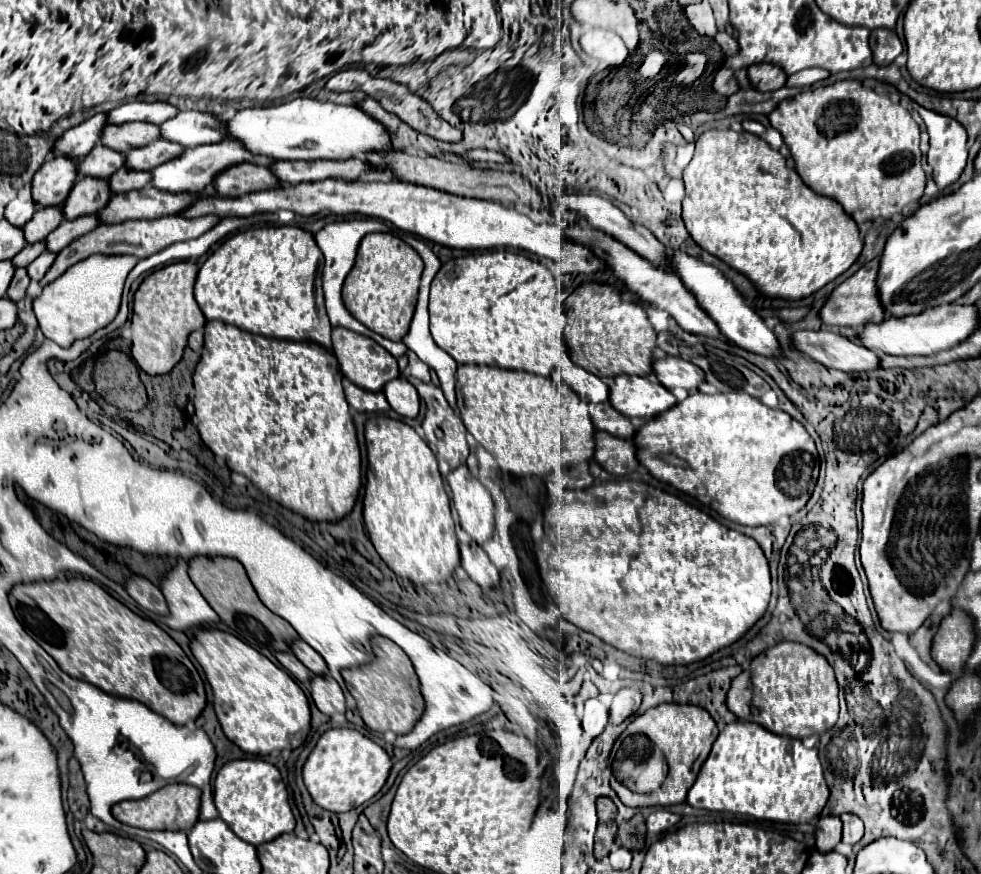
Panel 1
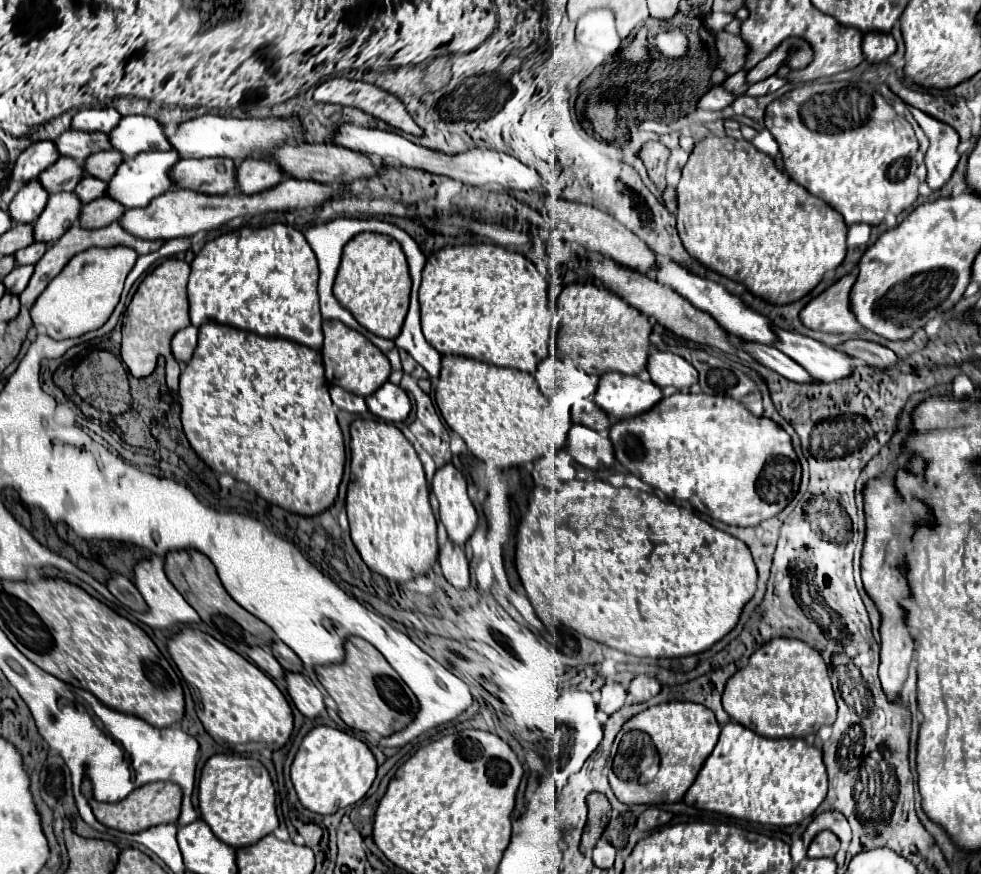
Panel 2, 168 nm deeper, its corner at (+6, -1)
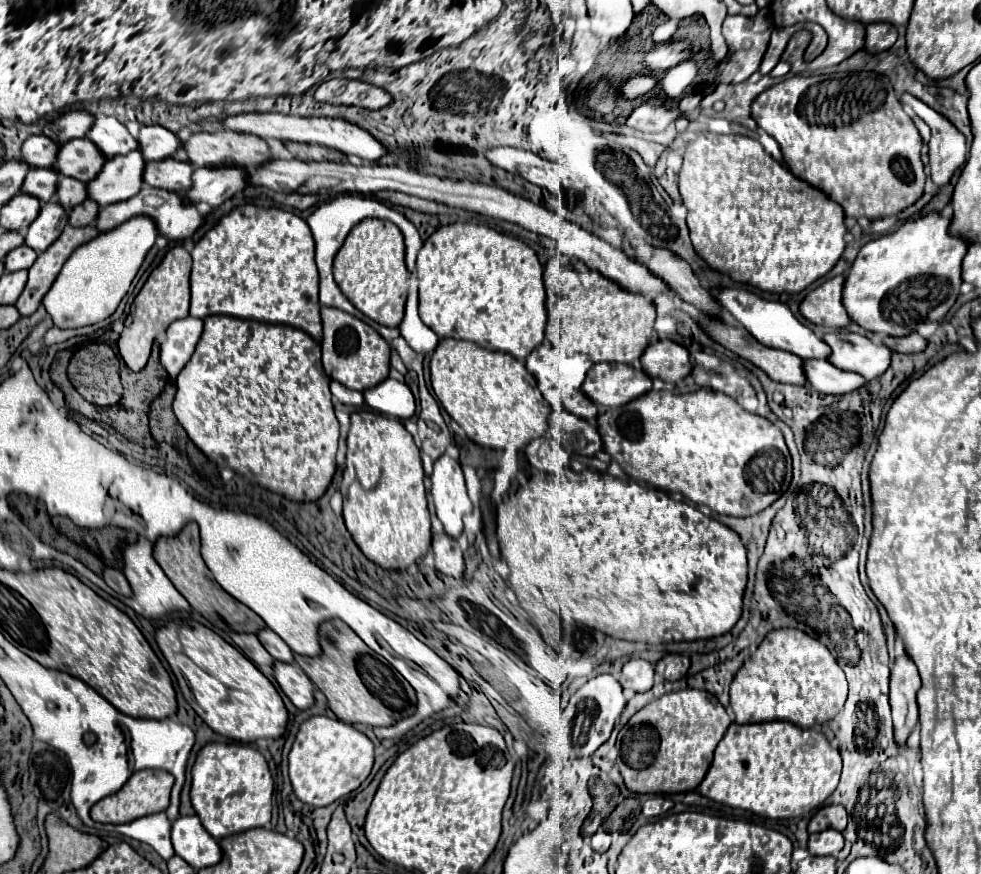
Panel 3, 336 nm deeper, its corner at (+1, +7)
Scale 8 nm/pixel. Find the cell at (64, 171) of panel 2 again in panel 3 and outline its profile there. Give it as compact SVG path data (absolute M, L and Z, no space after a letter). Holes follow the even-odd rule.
M35 168L35 170L27 172L21 192L39 198L39 202L43 204L55 196L57 180L59 180L59 174L53 168Z

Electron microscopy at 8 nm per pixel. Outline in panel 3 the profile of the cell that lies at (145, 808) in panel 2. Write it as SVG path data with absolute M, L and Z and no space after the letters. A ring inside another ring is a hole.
M139 770L139 772L133 772L131 778L125 782L125 786L99 800L89 816L95 820L95 822L109 822L109 824L125 824L125 822L131 822L131 820L137 820L141 816L147 816L147 814L155 814L155 812L163 812L167 806L169 806L169 792L171 792L171 786L173 786L173 776L165 770Z

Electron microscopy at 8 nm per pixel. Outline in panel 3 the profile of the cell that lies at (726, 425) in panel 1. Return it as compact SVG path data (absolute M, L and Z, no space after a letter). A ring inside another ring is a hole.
M649 390L627 402L627 406L599 414L597 426L599 434L603 434L603 450L625 470L627 476L633 480L645 480L665 492L679 492L689 502L705 504L717 514L757 514L771 506L791 482L791 456L779 428L767 418L743 410L733 398L715 390Z

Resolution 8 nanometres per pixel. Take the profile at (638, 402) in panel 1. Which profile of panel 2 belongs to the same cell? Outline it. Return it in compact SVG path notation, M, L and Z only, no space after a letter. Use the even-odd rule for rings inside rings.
M620 372L602 374L596 390L598 408L620 420L650 410L650 406L656 406L662 398L662 390L652 382L644 382L638 376L626 376Z

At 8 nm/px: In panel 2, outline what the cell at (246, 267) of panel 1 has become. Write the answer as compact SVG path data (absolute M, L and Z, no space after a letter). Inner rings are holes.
M270 224L266 228L240 226L204 244L200 254L192 260L192 274L188 282L190 320L194 326L206 322L220 322L242 328L260 336L288 338L308 348L322 348L322 318L318 308L318 262L306 242L304 234L286 224Z

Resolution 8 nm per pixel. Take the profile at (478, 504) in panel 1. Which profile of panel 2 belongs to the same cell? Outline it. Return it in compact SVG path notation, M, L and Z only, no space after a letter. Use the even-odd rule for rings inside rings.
M444 464L432 480L432 492L440 502L440 522L446 526L448 538L464 546L478 522L478 514L468 498L466 478L454 464Z

